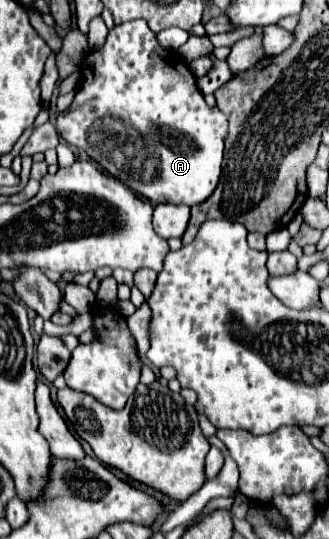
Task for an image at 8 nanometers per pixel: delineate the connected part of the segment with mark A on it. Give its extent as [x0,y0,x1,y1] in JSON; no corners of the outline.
[57,19,227,207]

